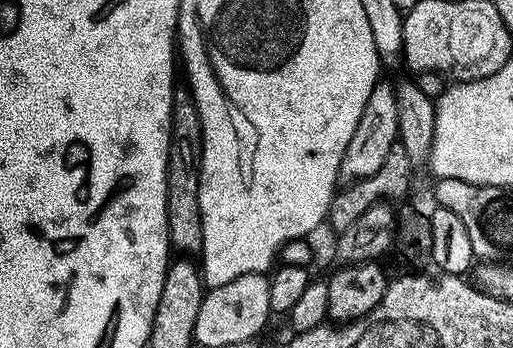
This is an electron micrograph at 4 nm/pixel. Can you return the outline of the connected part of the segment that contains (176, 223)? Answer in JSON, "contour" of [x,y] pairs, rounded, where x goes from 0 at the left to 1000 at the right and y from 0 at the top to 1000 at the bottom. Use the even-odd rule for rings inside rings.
{"contour":[[[363,241],[345,244],[335,296],[333,431],[327,440],[326,598],[327,681],[337,716],[363,736],[398,721],[398,635],[392,621],[390,454],[396,443],[398,371],[380,270]]]}

